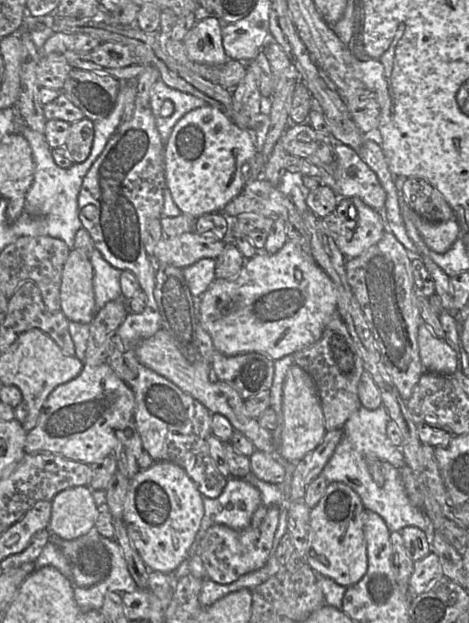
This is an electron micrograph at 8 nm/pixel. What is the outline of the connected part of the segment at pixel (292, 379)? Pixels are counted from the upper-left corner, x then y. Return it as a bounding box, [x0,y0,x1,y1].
[278,366,326,463]

